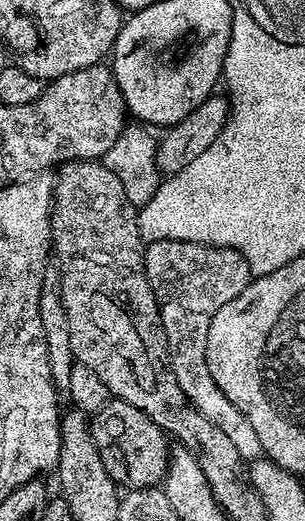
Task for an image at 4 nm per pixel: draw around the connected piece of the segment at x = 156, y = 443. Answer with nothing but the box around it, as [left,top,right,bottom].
[89,399,171,490]

